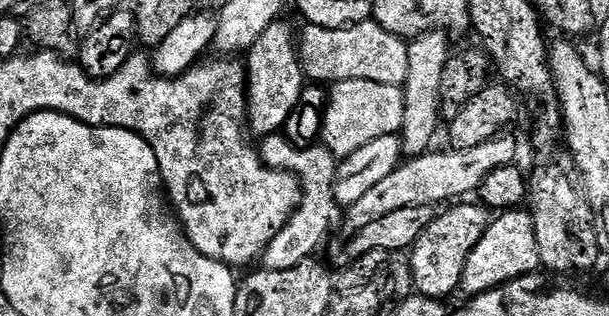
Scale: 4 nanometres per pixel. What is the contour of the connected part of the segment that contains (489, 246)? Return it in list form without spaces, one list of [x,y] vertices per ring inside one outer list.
[[[526,208],[509,209],[500,212],[492,220],[490,227],[477,239],[469,259],[465,261],[465,271],[461,271],[458,292],[477,299],[482,293],[502,290],[504,285],[518,282],[520,277],[540,272],[537,235],[534,233],[534,219]]]

